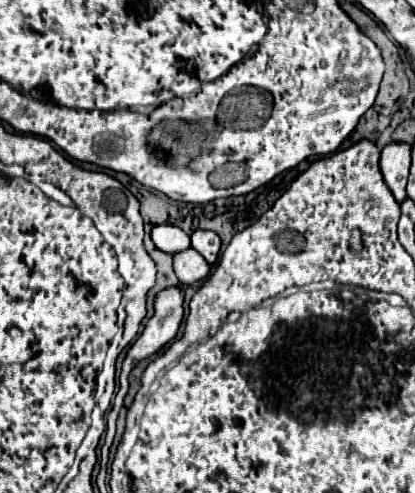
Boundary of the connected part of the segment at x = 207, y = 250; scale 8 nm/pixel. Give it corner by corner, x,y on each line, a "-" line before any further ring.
194,231
192,233
192,247
208,261
214,263
220,253
220,237
214,231

